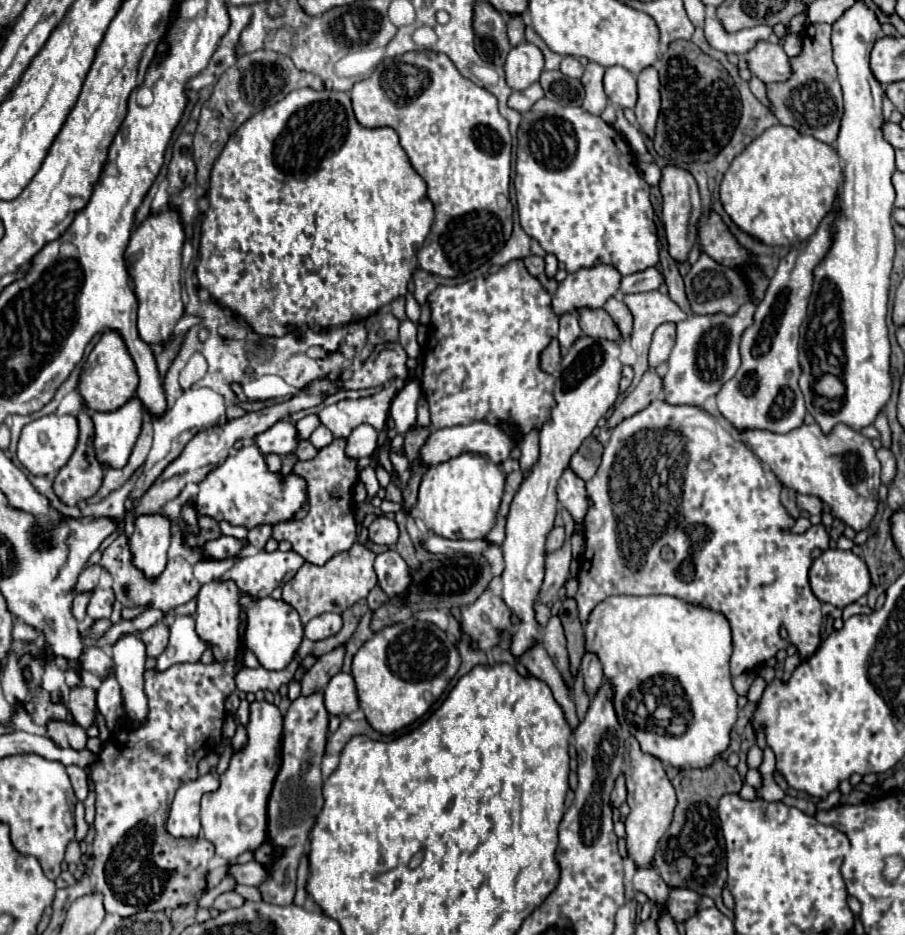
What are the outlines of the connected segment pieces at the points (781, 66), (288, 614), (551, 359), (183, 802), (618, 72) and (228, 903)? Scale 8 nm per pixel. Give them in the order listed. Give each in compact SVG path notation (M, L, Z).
M759 42L751 52L745 54L749 70L761 82L785 82L791 78L791 60L779 44Z
M241 596L241 604L247 606L245 646L257 656L257 660L265 670L275 670L275 672L285 670L303 642L303 624L299 620L297 610L287 602L273 598L251 600L249 596Z
M551 340L549 346L541 352L541 370L547 374L553 374L561 362L561 352L559 352L559 342Z
M213 774L199 776L191 782L181 784L177 790L169 818L167 818L167 832L175 838L197 838L201 832L201 822L199 822L199 802L203 794L219 790L219 778Z
M611 66L605 70L605 94L607 98L621 108L633 108L637 102L637 80L635 76L621 68L621 66Z
M225 892L225 894L219 894L213 902L213 908L215 910L229 910L229 908L239 908L243 906L243 896L239 896L237 892Z

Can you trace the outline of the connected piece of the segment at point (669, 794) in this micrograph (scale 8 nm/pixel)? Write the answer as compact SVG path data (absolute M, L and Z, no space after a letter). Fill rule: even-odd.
M629 738L627 756L629 756L629 762L627 762L629 772L627 772L625 780L627 780L627 804L631 808L629 816L625 818L627 854L635 862L635 866L643 866L643 862L651 862L651 866L653 866L655 846L659 844L659 838L663 838L663 834L667 832L667 826L671 826L677 798L675 798L675 790L665 774L663 764L657 758L643 754L639 748L639 742L635 738Z

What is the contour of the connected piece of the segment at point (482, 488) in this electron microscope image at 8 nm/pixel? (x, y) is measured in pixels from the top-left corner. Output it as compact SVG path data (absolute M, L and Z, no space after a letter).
M465 452L457 458L431 466L419 486L417 510L425 526L443 538L475 540L483 538L495 524L503 498L505 474L501 468L479 454Z

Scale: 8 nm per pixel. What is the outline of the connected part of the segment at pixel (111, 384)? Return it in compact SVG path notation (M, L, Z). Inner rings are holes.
M117 330L105 332L101 336L101 340L95 344L95 348L91 350L91 354L83 366L83 372L81 372L79 390L81 390L85 406L89 410L101 410L101 412L117 410L129 398L133 398L137 386L139 386L139 376L135 370L135 362L131 358L121 334Z

